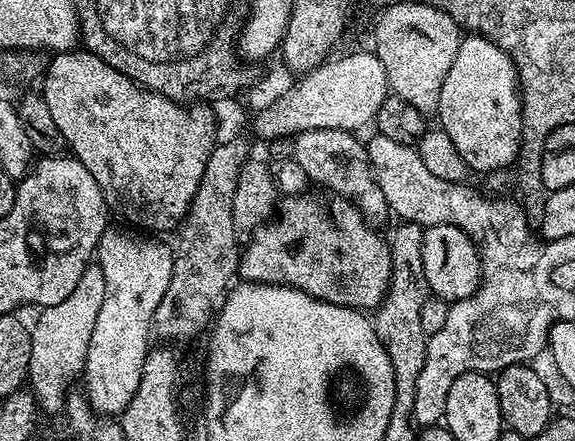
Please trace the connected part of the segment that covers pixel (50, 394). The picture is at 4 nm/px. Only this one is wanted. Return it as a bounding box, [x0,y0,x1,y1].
[27,263,103,414]

